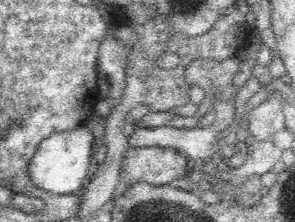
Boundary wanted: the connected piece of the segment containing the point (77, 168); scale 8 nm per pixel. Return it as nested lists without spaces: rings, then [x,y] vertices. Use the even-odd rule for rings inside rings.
[[[87,124],[76,125],[73,129],[53,133],[37,146],[37,151],[31,159],[29,175],[33,184],[48,193],[57,195],[75,194],[85,186],[89,166],[93,163],[93,141],[97,139]]]

